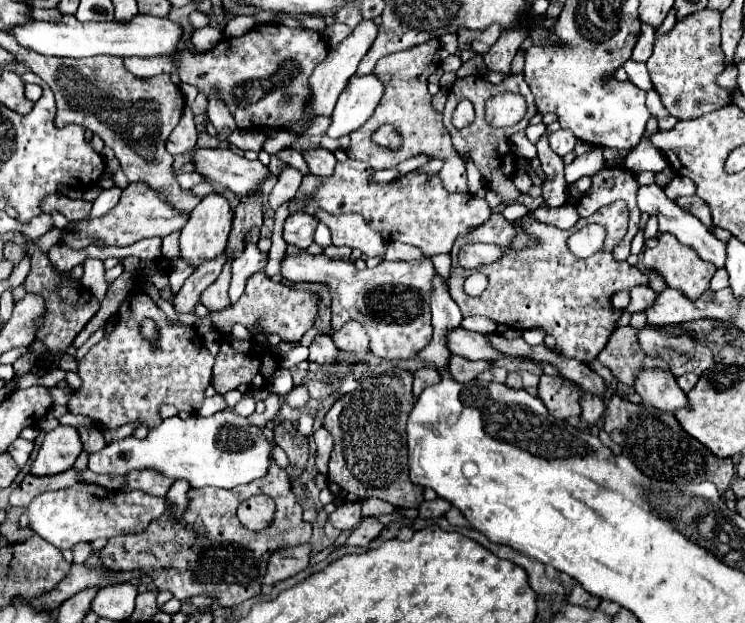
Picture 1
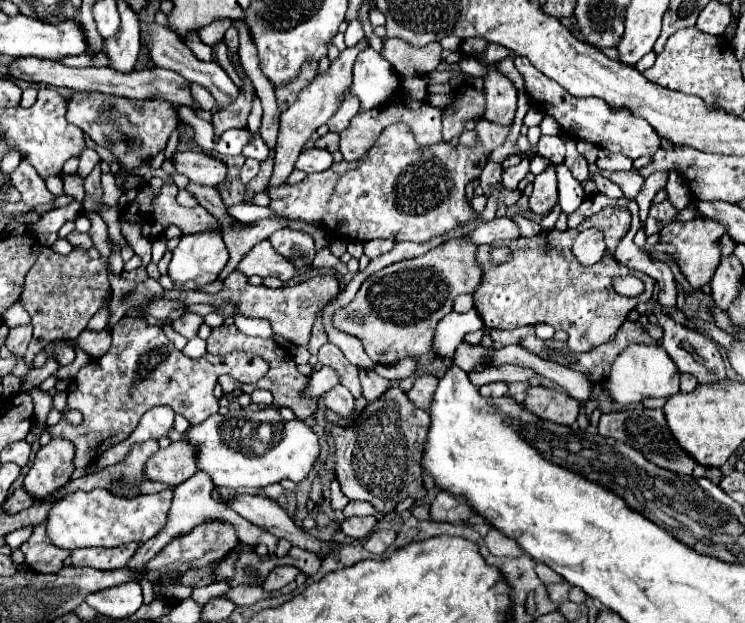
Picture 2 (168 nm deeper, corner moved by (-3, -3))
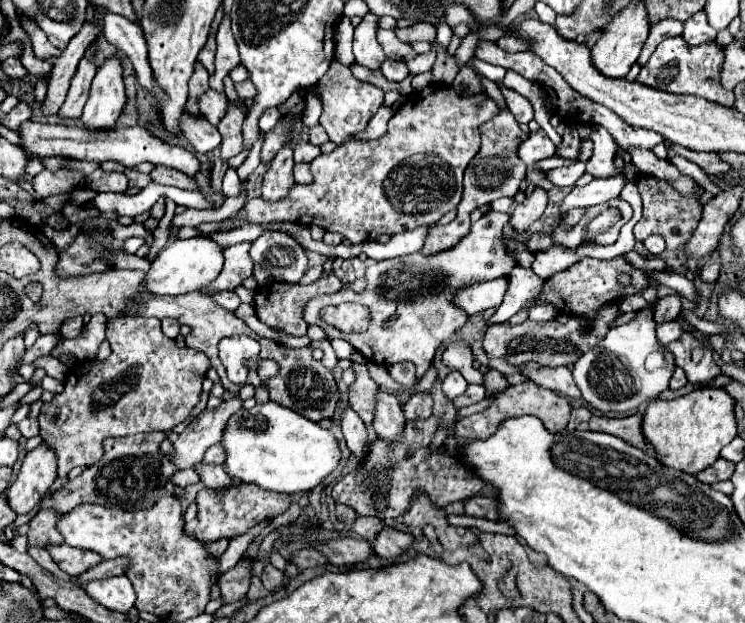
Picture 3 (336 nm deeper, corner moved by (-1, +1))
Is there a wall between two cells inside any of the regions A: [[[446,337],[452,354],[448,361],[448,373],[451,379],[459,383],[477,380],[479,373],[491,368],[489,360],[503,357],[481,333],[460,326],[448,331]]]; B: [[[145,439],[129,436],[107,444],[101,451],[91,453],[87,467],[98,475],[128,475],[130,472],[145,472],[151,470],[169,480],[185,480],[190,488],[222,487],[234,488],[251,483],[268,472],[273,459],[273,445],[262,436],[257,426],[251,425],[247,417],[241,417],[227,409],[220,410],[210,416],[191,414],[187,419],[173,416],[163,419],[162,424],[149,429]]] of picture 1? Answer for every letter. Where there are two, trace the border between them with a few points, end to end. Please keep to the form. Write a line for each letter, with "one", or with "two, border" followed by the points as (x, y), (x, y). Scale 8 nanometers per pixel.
A: two, border (452, 355), (457, 354), (469, 359), (484, 359), (488, 361)
B: one

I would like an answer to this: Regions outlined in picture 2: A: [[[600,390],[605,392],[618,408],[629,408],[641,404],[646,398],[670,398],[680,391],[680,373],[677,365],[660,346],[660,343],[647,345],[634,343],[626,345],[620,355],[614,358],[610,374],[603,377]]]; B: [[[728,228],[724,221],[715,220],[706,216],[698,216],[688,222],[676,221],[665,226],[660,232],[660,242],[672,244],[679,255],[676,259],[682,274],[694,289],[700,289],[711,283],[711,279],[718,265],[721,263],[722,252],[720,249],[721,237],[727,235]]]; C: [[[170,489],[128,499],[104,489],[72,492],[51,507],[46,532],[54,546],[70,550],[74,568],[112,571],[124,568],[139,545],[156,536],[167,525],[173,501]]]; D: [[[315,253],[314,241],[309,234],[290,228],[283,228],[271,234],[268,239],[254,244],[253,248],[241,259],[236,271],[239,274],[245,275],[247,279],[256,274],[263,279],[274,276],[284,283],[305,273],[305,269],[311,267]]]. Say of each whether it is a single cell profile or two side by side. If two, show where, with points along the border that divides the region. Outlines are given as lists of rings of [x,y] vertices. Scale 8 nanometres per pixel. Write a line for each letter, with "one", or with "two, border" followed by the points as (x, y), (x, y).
A: one
B: one
C: two, border (140, 544), (129, 542), (115, 547), (90, 546), (79, 547), (70, 551)
D: two, border (268, 239), (269, 245), (278, 254), (288, 259), (296, 267), (304, 269)

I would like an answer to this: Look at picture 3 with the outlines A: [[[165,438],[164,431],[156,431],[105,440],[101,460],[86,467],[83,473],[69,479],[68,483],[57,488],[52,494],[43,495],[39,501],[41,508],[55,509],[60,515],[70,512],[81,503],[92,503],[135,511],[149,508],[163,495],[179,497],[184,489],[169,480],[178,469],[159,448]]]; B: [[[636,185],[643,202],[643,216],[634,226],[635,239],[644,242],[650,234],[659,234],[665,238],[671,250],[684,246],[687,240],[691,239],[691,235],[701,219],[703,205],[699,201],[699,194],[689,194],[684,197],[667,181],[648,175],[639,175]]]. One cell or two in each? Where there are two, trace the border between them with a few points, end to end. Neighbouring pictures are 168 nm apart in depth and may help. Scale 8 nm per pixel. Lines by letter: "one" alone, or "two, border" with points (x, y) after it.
A: one
B: one

